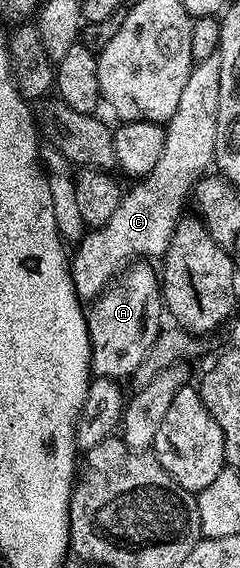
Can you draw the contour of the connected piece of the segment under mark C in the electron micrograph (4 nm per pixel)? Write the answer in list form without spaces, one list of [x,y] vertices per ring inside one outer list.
[[[215,54],[195,63],[188,82],[180,94],[176,114],[166,121],[164,150],[160,162],[143,177],[134,189],[123,195],[116,214],[102,228],[83,235],[72,252],[70,273],[78,299],[93,302],[110,287],[112,281],[139,258],[165,256],[174,228],[183,215],[182,203],[187,203],[192,189],[214,164],[216,150],[216,114],[220,114],[220,58]]]

